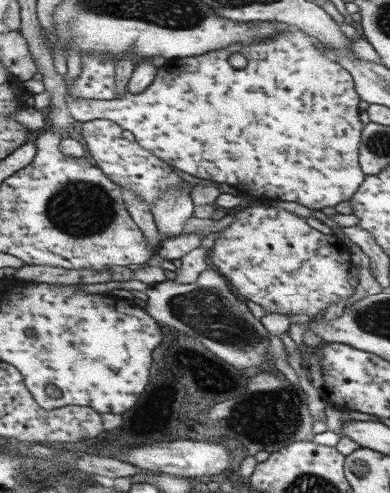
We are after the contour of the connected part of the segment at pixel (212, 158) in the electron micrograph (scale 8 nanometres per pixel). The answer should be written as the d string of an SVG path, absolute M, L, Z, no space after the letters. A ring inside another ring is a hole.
M286 28L283 34L277 34L274 37L263 39L257 44L233 44L223 50L215 50L211 54L202 54L196 57L187 57L180 59L168 59L167 64L160 67L160 75L145 92L133 94L131 92L125 96L111 100L87 100L86 98L75 98L70 94L68 103L70 109L83 123L107 119L118 122L122 127L135 134L139 141L147 150L160 156L163 160L170 162L173 166L181 169L193 176L211 180L213 182L231 184L236 187L240 193L249 196L256 196L257 199L275 199L285 200L285 202L298 202L313 210L321 210L327 206L335 206L344 200L350 200L358 192L360 186L366 180L366 174L361 170L359 164L359 141L363 130L363 122L359 120L357 114L358 91L355 88L353 76L349 76L349 71L342 65L338 59L328 55L326 51L321 50L321 43L318 38L309 35L303 30L297 28ZM241 53L249 60L247 68L235 70L229 64L231 54Z

